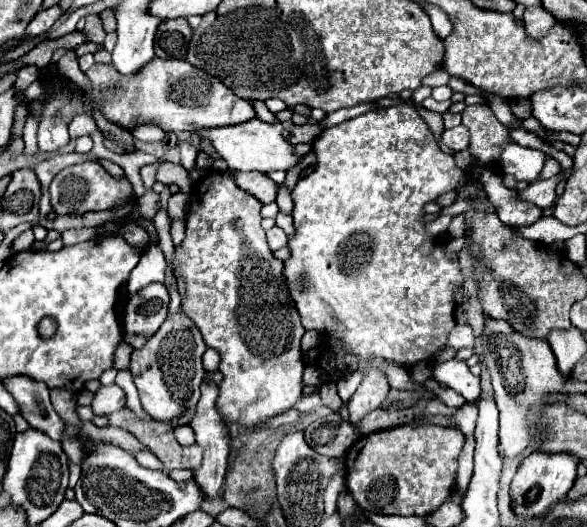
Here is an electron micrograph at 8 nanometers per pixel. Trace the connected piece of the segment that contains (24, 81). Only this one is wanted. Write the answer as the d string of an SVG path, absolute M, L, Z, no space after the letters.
M24 66L20 72L18 72L18 80L16 80L16 88L20 88L20 90L24 90L24 88L28 88L36 78L40 76L40 70L38 68L34 68L34 66Z

